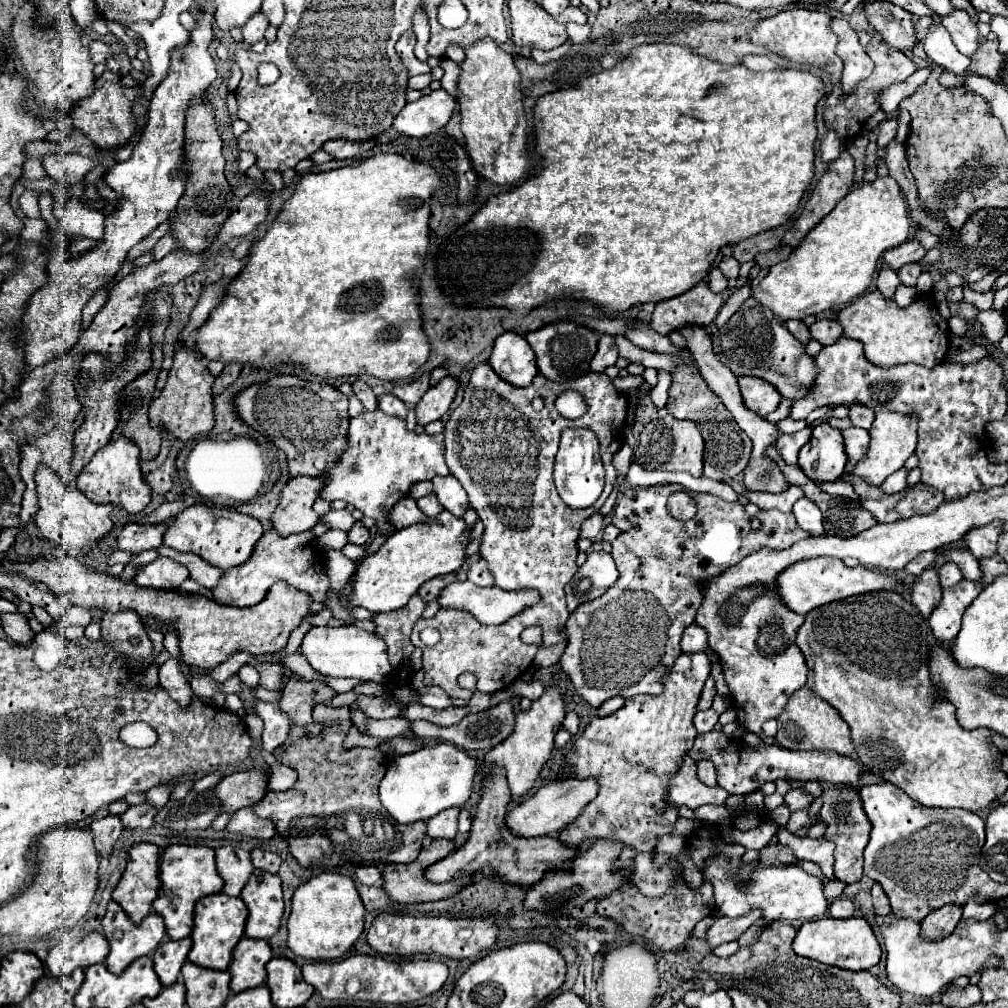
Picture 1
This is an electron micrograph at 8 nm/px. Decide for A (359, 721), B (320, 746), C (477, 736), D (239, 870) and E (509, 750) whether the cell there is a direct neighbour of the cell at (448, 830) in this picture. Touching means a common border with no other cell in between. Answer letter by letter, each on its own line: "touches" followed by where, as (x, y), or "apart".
A: apart
B: touches (424, 831)
C: apart
D: apart
E: apart

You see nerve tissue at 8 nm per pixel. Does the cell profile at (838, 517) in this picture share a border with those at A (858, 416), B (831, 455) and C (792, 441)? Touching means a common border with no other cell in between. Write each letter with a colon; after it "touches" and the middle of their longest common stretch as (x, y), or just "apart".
A: apart
B: touches (807, 474)
C: touches (783, 459)

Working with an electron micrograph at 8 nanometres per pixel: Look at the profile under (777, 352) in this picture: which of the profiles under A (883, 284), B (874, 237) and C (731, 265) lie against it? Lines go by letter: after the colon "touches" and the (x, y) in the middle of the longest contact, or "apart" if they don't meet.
A: apart
B: touches (767, 307)
C: apart

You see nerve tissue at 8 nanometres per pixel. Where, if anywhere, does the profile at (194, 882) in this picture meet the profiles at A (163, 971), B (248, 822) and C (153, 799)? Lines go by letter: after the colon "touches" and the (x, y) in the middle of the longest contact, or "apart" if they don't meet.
A: touches (178, 940)
B: apart
C: apart

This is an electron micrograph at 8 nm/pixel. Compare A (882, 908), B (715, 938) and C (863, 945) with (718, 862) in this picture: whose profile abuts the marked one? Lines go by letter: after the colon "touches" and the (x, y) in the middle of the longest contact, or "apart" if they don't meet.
A: apart
B: touches (745, 913)
C: touches (814, 919)

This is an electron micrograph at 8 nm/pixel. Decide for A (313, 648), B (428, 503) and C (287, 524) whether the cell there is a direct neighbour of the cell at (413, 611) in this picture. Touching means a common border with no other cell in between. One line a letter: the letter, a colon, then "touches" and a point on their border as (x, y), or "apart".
A: touches (387, 652)
B: apart
C: apart

